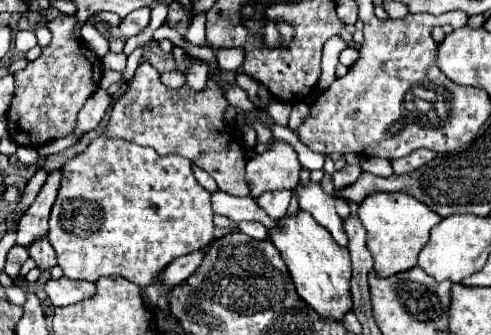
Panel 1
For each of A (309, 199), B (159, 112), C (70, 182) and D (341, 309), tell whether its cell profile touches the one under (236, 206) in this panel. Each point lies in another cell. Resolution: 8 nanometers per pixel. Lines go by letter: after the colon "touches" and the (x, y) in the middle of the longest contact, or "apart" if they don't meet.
A: apart
B: touches (231, 193)
C: touches (211, 205)
D: touches (277, 228)

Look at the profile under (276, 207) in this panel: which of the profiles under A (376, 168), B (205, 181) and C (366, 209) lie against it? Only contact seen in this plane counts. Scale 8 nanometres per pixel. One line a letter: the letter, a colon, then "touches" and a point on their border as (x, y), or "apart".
A: apart
B: apart
C: apart

